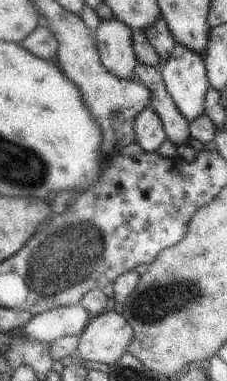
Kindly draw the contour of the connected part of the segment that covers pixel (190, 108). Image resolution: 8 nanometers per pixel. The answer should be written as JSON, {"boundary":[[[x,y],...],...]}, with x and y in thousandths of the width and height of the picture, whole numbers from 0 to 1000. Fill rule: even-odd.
{"boundary":[[[775,113],[709,192],[744,255],[833,323],[903,299],[899,265],[925,218],[894,144]]]}

